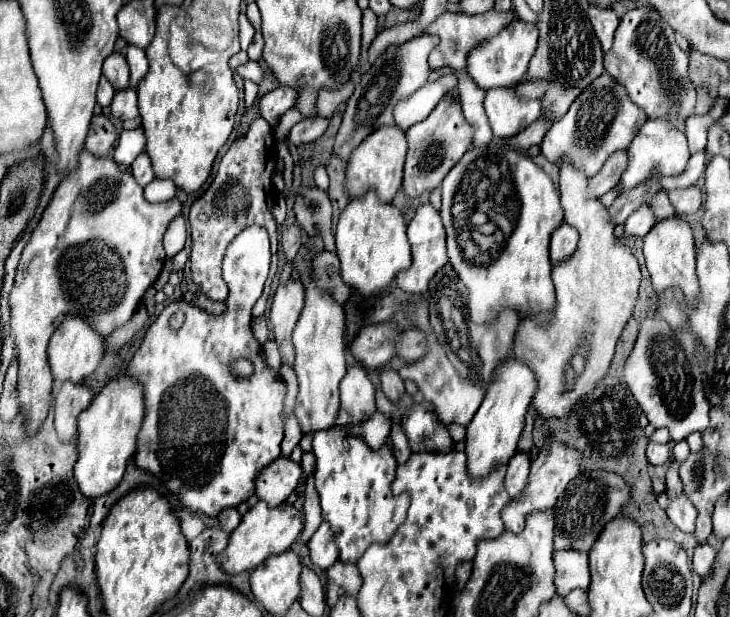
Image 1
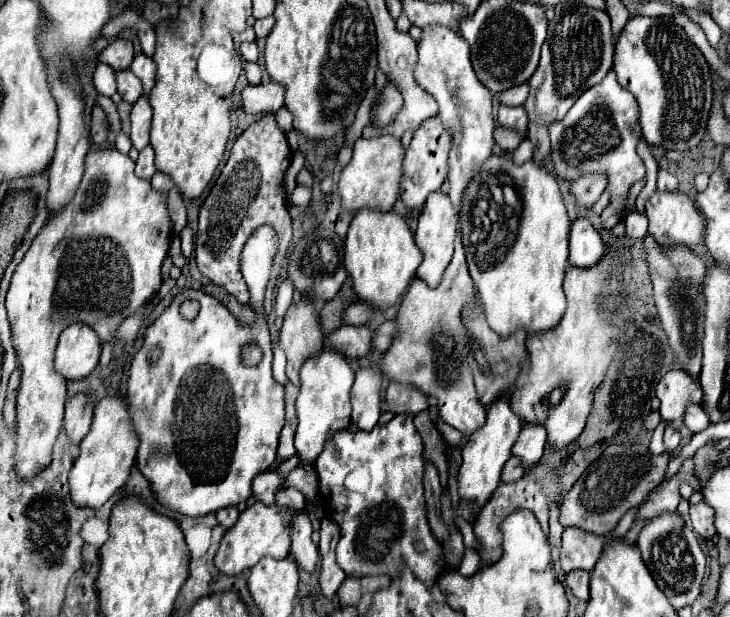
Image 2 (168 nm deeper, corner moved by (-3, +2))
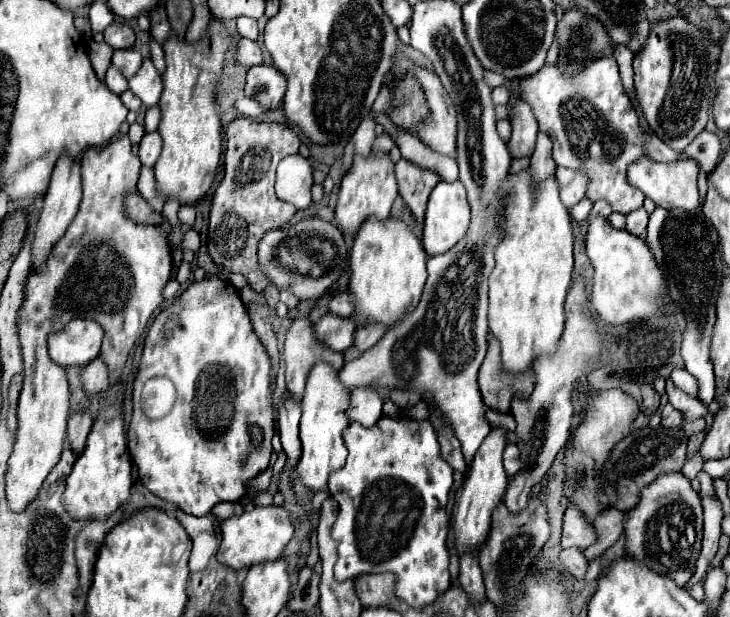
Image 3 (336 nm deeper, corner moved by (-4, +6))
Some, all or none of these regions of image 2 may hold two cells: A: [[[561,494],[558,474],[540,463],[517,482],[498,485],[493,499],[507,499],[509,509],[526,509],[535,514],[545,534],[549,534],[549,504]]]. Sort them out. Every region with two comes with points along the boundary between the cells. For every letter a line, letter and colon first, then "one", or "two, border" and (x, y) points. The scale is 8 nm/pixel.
A: one

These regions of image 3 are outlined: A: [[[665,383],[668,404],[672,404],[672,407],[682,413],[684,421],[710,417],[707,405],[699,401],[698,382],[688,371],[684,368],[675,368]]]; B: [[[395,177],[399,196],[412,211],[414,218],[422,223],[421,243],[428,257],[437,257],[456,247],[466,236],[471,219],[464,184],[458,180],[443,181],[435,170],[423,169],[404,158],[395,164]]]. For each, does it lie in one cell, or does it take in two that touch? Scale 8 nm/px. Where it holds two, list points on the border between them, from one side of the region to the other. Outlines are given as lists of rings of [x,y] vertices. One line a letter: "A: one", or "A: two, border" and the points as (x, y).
A: two, border (669, 380), (683, 392), (698, 399)
B: two, border (441, 180), (430, 192), (422, 222)

